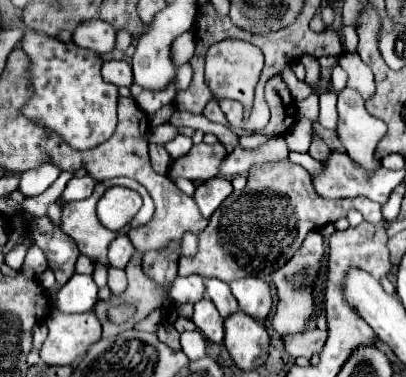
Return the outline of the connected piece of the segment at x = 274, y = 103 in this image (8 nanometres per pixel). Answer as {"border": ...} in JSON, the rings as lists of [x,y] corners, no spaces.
{"border":[[[275,75],[267,81],[265,101],[271,109],[271,121],[261,133],[267,136],[287,133],[291,129],[291,125],[295,123],[295,101],[279,75]]]}

